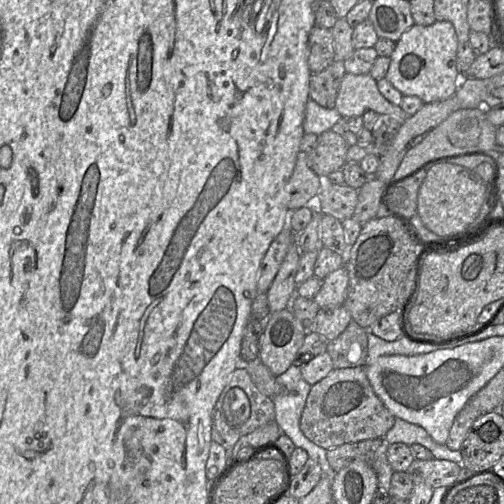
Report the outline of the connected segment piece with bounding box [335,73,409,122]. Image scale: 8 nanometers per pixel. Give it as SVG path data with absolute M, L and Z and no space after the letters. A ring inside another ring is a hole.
M345 73L340 81L335 109L344 118L362 116L373 111L382 117L404 122L409 116L400 106L390 103L378 90L377 81L370 74Z

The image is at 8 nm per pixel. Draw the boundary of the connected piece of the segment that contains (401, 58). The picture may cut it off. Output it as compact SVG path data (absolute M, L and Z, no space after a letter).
M439 20L429 26L414 23L396 42L385 77L403 96L417 96L424 103L454 96L460 83L460 73L457 69L457 35L453 24Z

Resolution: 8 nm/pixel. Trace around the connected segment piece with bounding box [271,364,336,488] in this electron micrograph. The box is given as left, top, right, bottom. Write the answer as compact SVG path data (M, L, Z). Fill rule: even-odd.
M295 364L277 376L276 380L282 386L282 392L271 399L278 426L296 447L306 450L309 457L318 462L323 475L331 479L332 488L332 479L336 472L329 464L327 450L310 441L300 428L302 412L312 385L304 380L300 367Z

